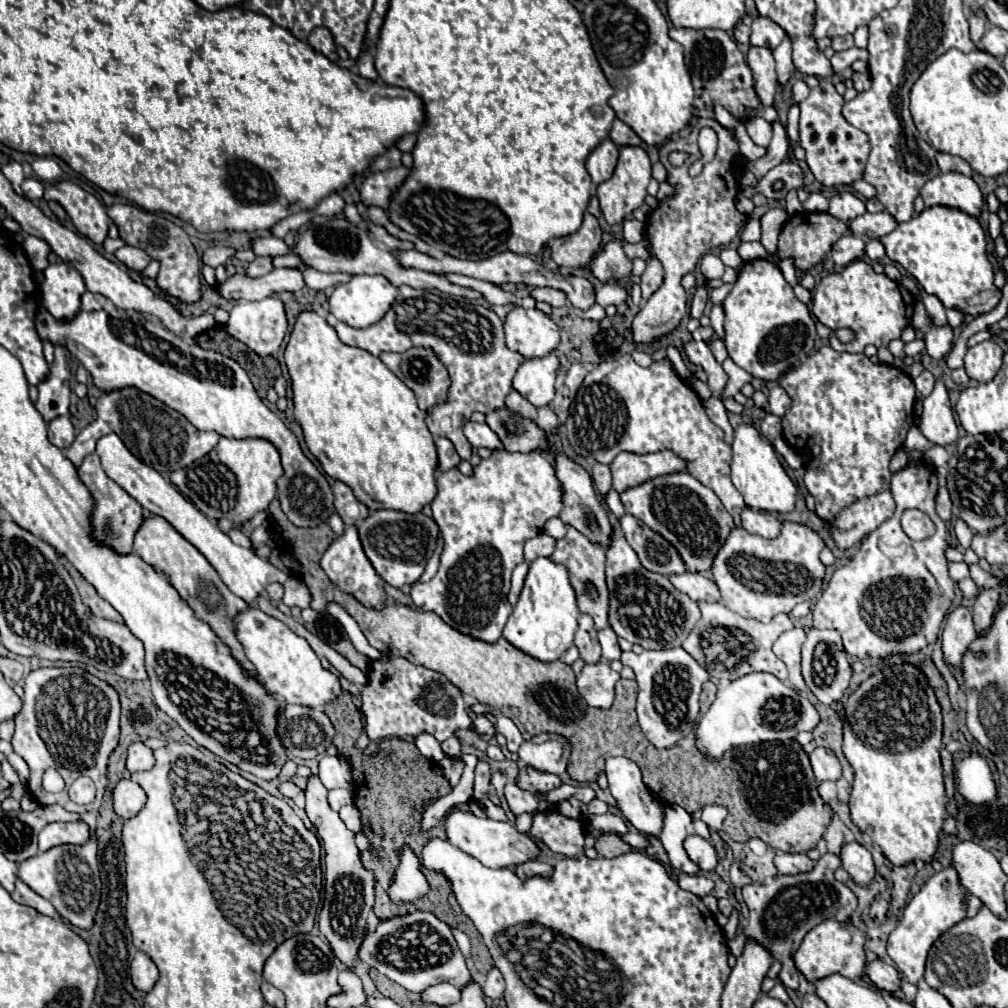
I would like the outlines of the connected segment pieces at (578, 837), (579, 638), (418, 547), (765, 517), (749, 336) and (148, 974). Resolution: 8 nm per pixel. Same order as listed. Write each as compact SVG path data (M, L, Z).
M557 810L533 814L529 836L545 844L551 852L565 858L577 858L585 848L585 822L563 816Z
M587 614L579 616L579 626L577 626L577 632L575 632L575 646L579 648L579 654L587 664L599 662L601 646L599 646L599 640L597 640L595 624L593 624L591 616L587 616Z
M395 510L371 512L369 518L365 518L357 524L357 530L359 530L363 550L365 550L367 558L371 560L373 568L387 584L391 584L395 588L413 584L421 578L421 574L427 566L427 560L431 558L431 554L435 550L435 542L437 542L437 534L439 534L437 524L431 518L427 518L425 514L419 512L415 516L407 516L405 512L395 512Z
M743 508L741 510L741 526L751 532L759 534L763 538L775 538L779 534L779 520L771 518L769 512L759 512L753 508Z
M769 260L745 262L733 290L723 302L725 346L733 362L761 380L777 380L787 368L803 362L815 348L815 320L799 302L777 264Z
M137 952L131 966L129 966L129 974L131 974L131 982L135 984L137 990L141 992L149 992L157 978L159 978L159 972L157 972L157 966L151 962L151 958L143 952Z

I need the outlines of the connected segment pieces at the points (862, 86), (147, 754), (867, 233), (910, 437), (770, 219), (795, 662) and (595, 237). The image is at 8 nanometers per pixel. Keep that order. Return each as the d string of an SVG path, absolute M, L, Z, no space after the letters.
M853 73L852 80L857 92L863 92L871 87L871 80L868 73Z
M135 742L129 746L129 756L127 756L127 770L137 772L137 770L151 770L155 766L155 756L149 746L143 742Z
M865 212L865 214L849 220L847 226L855 236L883 238L883 236L887 236L889 232L893 232L897 228L897 222L891 220L891 214L887 214L887 212L877 212L877 214Z
M912 426L909 429L904 446L909 450L919 450L924 452L934 446L933 443L929 442L921 433L917 426Z
M779 208L765 212L761 218L761 230L763 230L761 244L765 246L767 254L771 254L771 256L777 252L777 240L779 240L781 228L787 222L787 218L789 218L789 214L785 210L779 210Z
M795 626L787 632L783 632L775 644L773 644L773 652L775 656L779 656L787 670L789 670L789 682L791 686L795 686L797 690L805 690L805 682L803 682L803 676L801 676L801 646L805 642L805 630L801 626Z
M585 212L583 224L577 232L569 236L555 238L551 244L551 258L555 260L557 266L565 268L581 268L591 260L593 252L601 246L601 226L599 220Z

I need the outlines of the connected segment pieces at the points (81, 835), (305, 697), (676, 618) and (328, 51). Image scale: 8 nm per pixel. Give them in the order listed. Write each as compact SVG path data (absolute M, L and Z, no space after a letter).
M67 822L67 824L47 824L39 832L39 852L47 852L53 846L73 844L83 846L89 842L91 830L85 822Z
M249 608L235 618L235 624L247 658L255 664L261 680L273 694L281 696L285 702L323 710L329 702L337 700L343 694L339 676L331 670L325 670L307 640L297 636L283 622L267 616L259 608Z
M611 516L615 524L615 540L611 540L611 548L607 548L607 588L609 588L609 624L619 638L629 640L631 644L639 644L647 650L663 650L681 646L701 612L699 606L683 596L667 576L649 572L637 558L635 550L625 542L623 532L619 528L619 520Z
M315 28L315 32L311 32L311 36L307 38L307 42L309 42L309 46L311 46L315 52L319 52L319 54L323 54L325 58L337 62L335 42L333 42L331 32L327 32L325 28Z

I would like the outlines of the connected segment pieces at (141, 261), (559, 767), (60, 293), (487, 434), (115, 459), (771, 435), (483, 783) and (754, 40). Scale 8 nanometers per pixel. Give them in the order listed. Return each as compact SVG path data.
M123 246L123 248L119 248L119 250L115 252L115 256L117 256L127 268L137 270L137 272L145 270L147 264L151 262L151 256L149 256L147 252L143 252L143 250L135 248L135 246Z
M539 734L531 740L525 740L517 754L525 764L561 776L565 774L571 756L571 744L555 734Z
M65 264L47 266L43 270L45 282L41 286L41 298L45 308L57 320L69 320L79 312L81 294L85 292L83 276Z
M467 422L463 428L467 440L471 442L473 448L491 448L491 450L501 450L499 448L499 438L495 436L495 432L487 426L487 424L479 424L479 422Z
M109 434L103 436L97 442L97 450L95 450L101 458L103 470L107 472L107 476L117 482L129 496L133 496L147 512L165 518L185 540L189 540L207 560L209 564L217 570L217 574L221 576L221 580L225 582L225 586L239 598L243 598L247 604L253 604L255 598L259 594L265 592L265 586L271 582L279 582L279 580L287 580L289 574L283 572L281 568L273 566L269 560L259 558L253 550L237 546L229 540L227 534L223 534L215 524L211 524L189 500L185 500L179 490L167 482L155 468L143 464L141 460L137 460L127 446L121 442L121 438L117 434Z
M767 414L763 420L761 420L761 434L767 438L767 440L775 440L777 436L781 436L781 418L779 416L773 416L773 414Z
M479 762L477 768L475 768L475 794L473 794L473 798L475 800L483 800L485 792L489 790L489 784L491 784L489 764L487 762Z
M755 16L751 24L751 46L767 46L775 50L785 36L785 30L767 16Z

